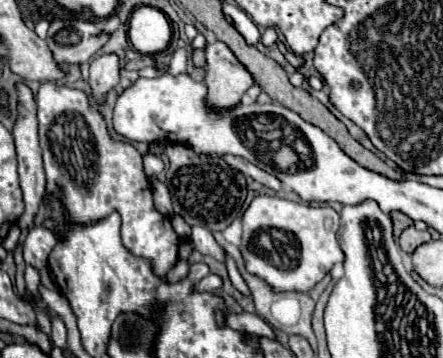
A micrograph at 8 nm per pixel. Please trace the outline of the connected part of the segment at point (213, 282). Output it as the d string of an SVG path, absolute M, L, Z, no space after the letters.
M207 275L207 277L203 277L201 281L197 281L195 285L193 285L193 291L197 291L197 293L201 293L201 291L213 291L213 289L219 289L221 287L221 279L217 277L217 275Z

